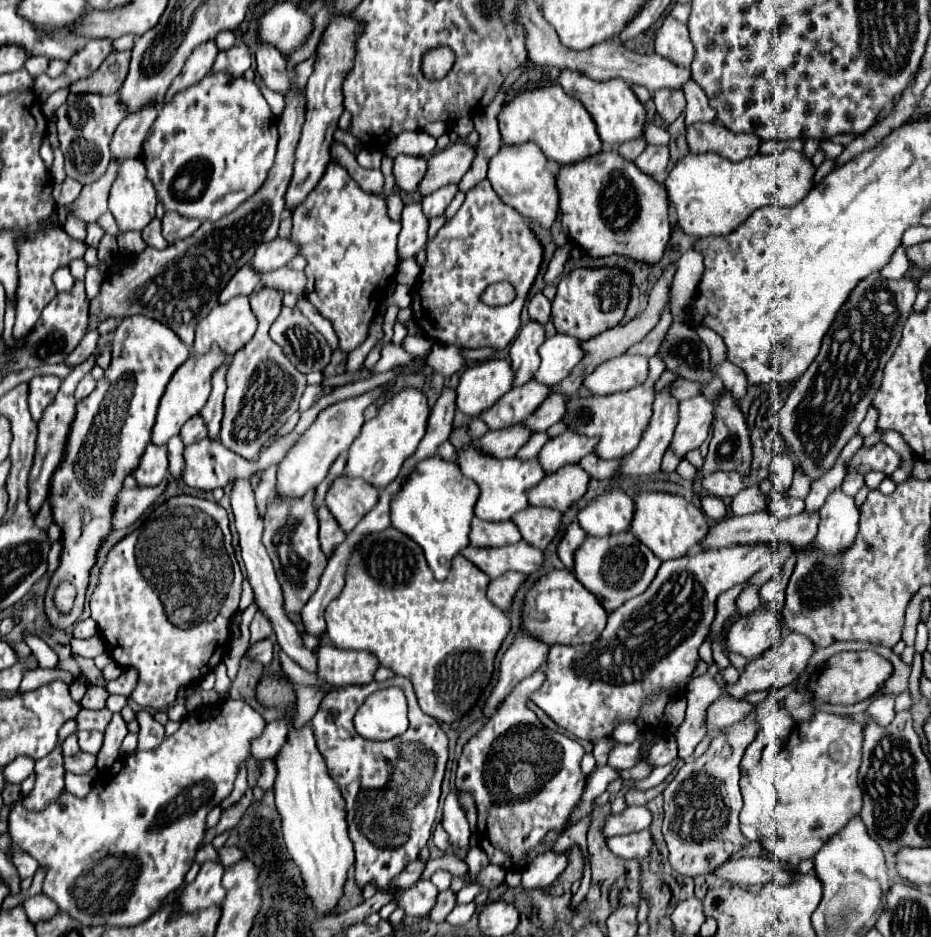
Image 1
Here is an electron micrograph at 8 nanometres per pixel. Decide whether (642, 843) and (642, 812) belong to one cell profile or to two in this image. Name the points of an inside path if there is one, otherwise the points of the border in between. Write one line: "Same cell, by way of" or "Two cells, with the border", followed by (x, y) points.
Two cells, with the border (607, 838), (620, 835), (627, 835), (630, 833), (643, 831), (644, 829), (649, 828)

